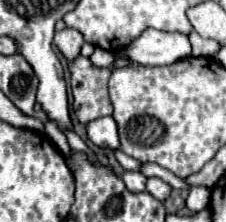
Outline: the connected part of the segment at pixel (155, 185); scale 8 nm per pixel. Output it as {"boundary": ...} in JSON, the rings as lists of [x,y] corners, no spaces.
{"boundary":[[[150,177],[150,179],[148,179],[146,191],[148,191],[152,197],[156,197],[158,201],[166,201],[166,199],[170,197],[170,185],[164,183],[164,181],[158,179],[158,177]]]}

